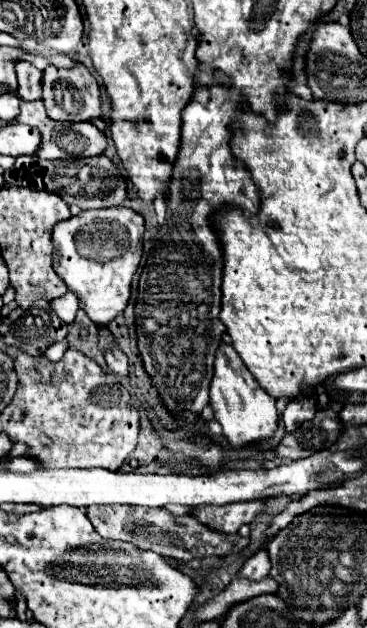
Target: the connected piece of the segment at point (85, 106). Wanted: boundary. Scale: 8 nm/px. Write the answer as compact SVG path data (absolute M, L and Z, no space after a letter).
M78 65L74 69L56 69L48 67L44 71L44 107L50 119L54 121L92 121L102 117L102 99L98 79L84 67Z

